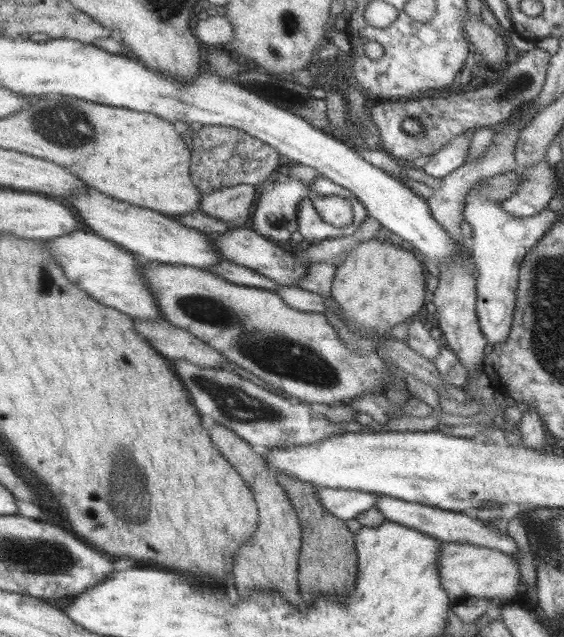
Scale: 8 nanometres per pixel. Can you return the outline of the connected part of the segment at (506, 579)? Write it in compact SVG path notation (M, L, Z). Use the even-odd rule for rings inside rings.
M441 542L437 563L442 590L453 601L469 597L496 598L503 605L518 596L521 582L518 563L504 551L466 543Z

